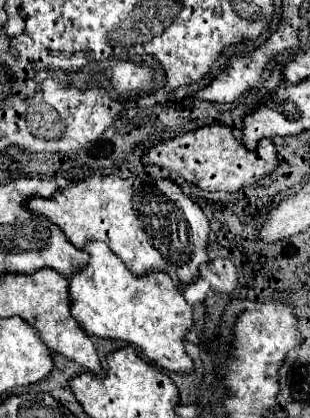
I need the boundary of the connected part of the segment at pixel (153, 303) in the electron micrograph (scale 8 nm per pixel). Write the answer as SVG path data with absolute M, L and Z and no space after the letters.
M106 243L84 247L90 261L84 271L68 277L72 315L80 327L94 337L124 341L144 353L158 367L174 373L192 373L194 361L186 353L188 333L194 325L194 309L184 299L180 285L166 273L136 277Z

